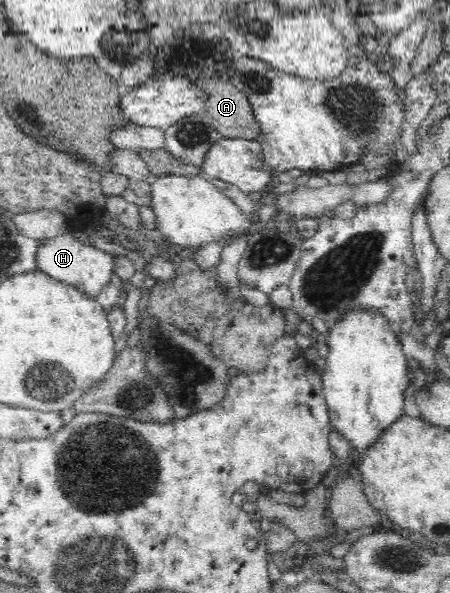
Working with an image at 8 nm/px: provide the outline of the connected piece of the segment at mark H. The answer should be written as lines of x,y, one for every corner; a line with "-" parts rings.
68,232
40,242
36,255
36,269
47,274
50,278
76,287
79,291
96,298
112,278
112,273
114,273
113,259
114,256
111,254
107,254
95,246
87,246
81,238
75,238
75,236
71,236
71,232

